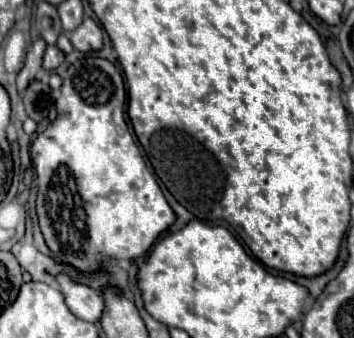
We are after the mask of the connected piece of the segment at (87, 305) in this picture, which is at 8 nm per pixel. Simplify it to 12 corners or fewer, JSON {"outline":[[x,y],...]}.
{"outline":[[69,274],[55,276],[67,308],[97,322],[103,298]]}

